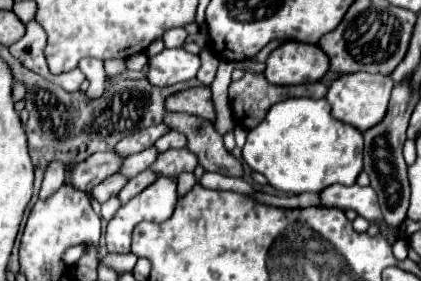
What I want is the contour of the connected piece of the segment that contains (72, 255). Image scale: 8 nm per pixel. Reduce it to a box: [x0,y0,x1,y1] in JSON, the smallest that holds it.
[64,245,86,265]

